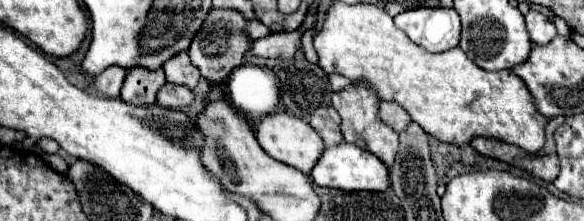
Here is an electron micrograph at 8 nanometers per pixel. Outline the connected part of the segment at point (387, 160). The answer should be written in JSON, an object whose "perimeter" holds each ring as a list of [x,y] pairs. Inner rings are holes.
{"perimeter":[[[364,82],[350,84],[344,90],[332,94],[332,106],[336,108],[336,112],[342,118],[344,140],[352,142],[352,144],[356,144],[356,146],[360,146],[360,148],[364,148],[364,150],[368,150],[372,154],[376,154],[390,170],[392,164],[394,164],[394,156],[398,152],[398,134],[380,120],[378,104],[380,104],[378,94],[372,90],[372,86],[368,86]]]}

